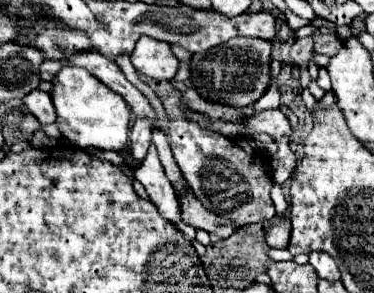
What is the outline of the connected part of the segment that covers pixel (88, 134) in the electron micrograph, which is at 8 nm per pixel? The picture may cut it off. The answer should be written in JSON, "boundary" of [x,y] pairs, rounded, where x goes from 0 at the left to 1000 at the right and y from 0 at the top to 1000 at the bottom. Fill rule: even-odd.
{"boundary":[[[168,222],[136,283],[142,283],[136,338],[152,372],[152,427],[179,481],[190,481],[217,509],[270,502],[270,509],[324,515],[340,502],[350,372],[324,324],[302,317],[233,235],[195,222]]]}

